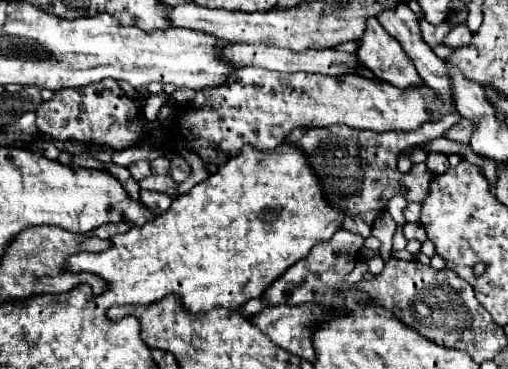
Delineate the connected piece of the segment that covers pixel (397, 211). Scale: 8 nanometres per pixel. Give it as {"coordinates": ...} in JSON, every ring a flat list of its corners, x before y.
{"coordinates":[[396,195,394,196,388,206,387,210,393,216,393,219,395,220,396,224,398,226,403,226,406,223,406,220,403,215,403,210,407,205,407,201,402,195]]}

